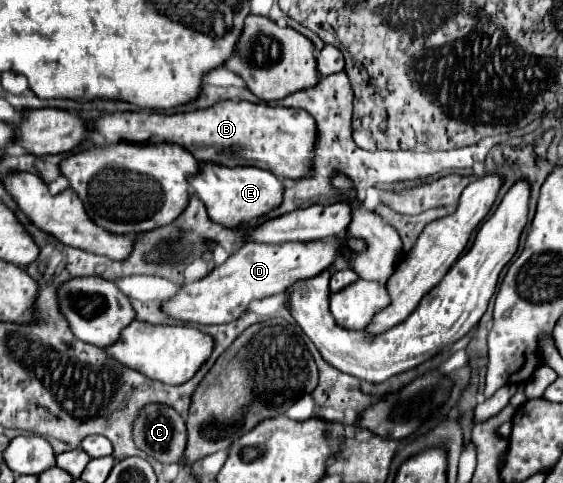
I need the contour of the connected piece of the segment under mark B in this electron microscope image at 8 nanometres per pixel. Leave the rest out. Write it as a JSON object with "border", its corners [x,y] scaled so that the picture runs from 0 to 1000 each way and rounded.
{"border":[[[391,209],[380,222],[352,226],[337,234],[259,234],[224,230],[202,238],[181,238],[163,251],[163,271],[174,271],[188,296],[313,296],[334,308],[359,342],[384,337],[401,346],[458,346],[490,366],[540,371],[554,358],[558,308],[565,292],[561,251],[547,230],[483,222],[472,213],[444,209]]]}

